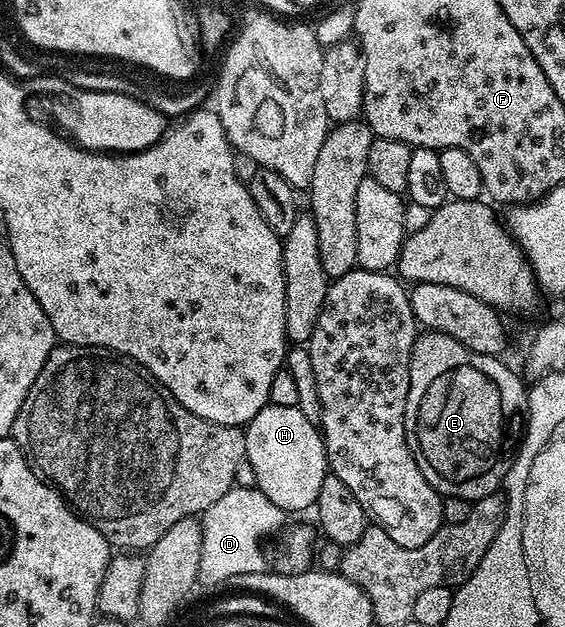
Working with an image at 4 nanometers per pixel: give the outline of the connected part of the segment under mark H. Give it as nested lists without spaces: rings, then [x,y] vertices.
[[[269,403],[248,421],[244,438],[246,465],[256,476],[255,488],[264,492],[266,499],[270,499],[274,507],[284,510],[285,514],[311,510],[318,499],[322,479],[330,473],[328,452],[324,449],[324,439],[318,426],[302,415],[297,405],[278,407]]]

